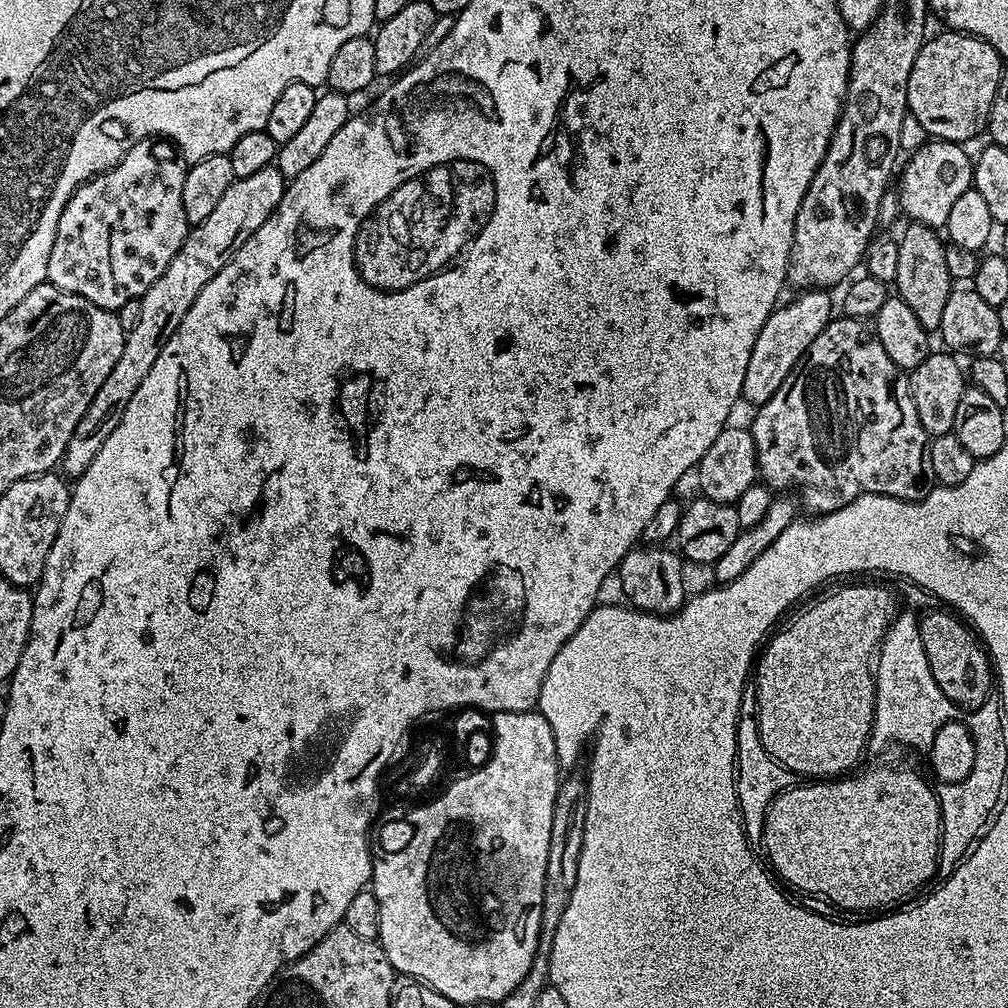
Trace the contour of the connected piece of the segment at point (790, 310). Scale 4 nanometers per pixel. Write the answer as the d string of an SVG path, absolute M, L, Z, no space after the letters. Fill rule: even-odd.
M804 290L797 300L789 304L781 303L769 316L758 334L758 342L754 342L754 350L750 350L750 363L746 366L746 378L742 378L740 391L743 403L759 406L765 404L778 386L786 382L795 373L799 363L810 350L810 342L822 334L828 321L833 319L832 300L824 290Z

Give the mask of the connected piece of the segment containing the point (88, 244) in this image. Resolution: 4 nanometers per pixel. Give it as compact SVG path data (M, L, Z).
M167 138L140 140L113 168L81 184L66 202L58 218L54 246L50 246L47 283L78 294L94 306L119 310L126 302L139 300L162 278L166 266L178 254L190 227L182 210L182 182L188 173L181 151Z

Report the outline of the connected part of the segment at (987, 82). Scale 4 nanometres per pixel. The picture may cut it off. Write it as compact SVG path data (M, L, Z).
M944 30L941 36L925 39L918 58L914 58L914 70L910 70L908 83L908 111L918 118L927 135L937 140L969 142L985 131L990 106L994 102L994 90L998 90L998 78L1002 61L1000 55L985 40L967 36L965 32Z

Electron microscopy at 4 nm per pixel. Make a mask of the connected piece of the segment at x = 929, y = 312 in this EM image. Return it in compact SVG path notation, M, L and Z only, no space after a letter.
M917 224L907 225L901 236L898 236L898 274L894 281L895 291L914 310L918 322L929 330L939 329L942 322L942 309L946 307L946 298L950 298L954 281L946 266L945 241L939 240L937 229Z

